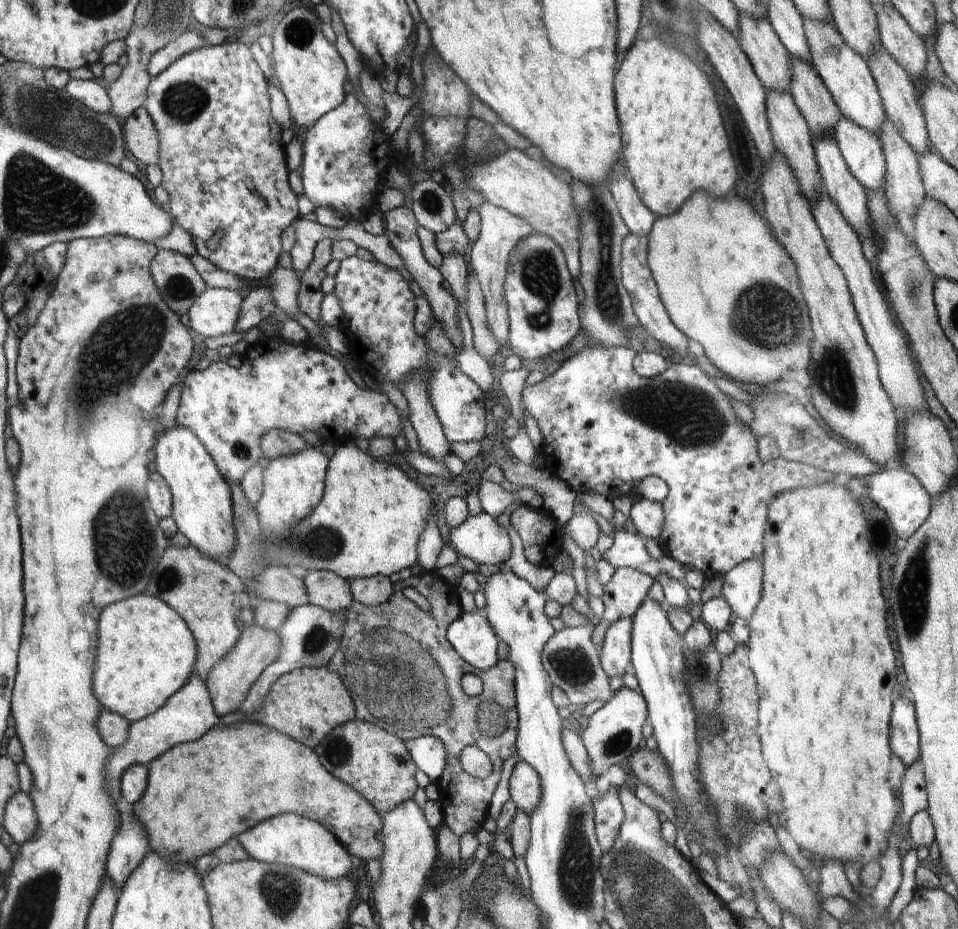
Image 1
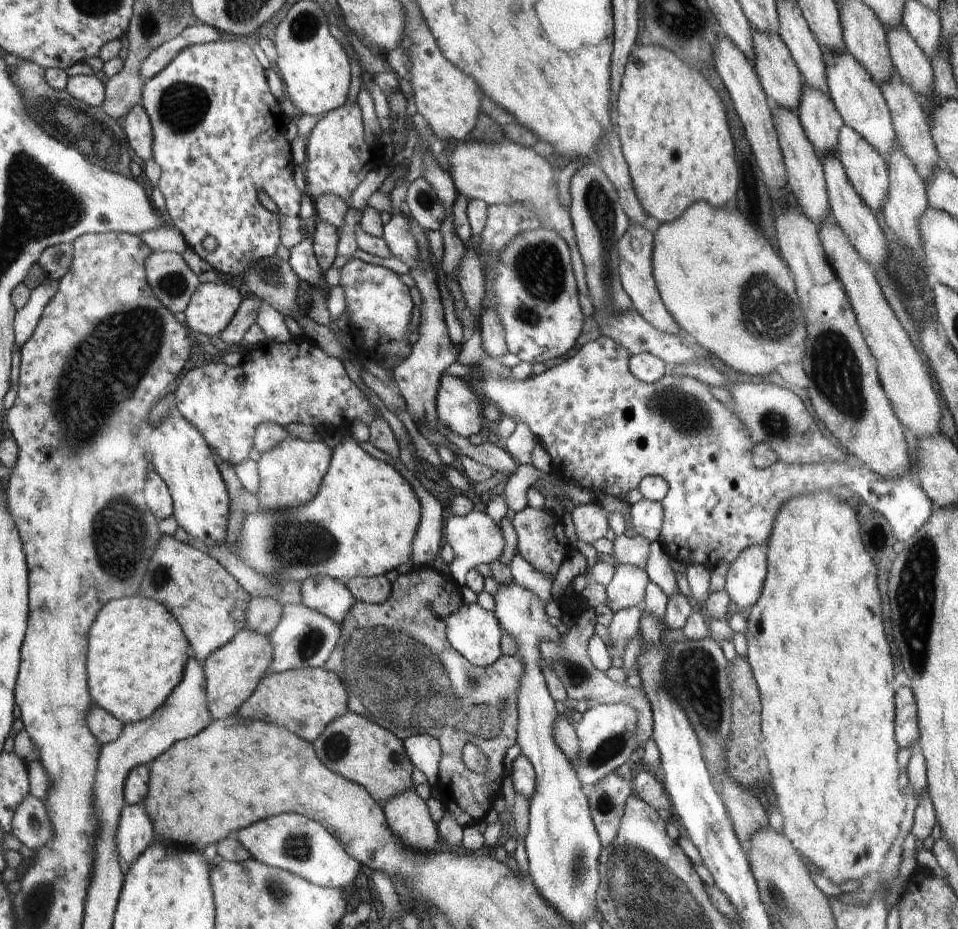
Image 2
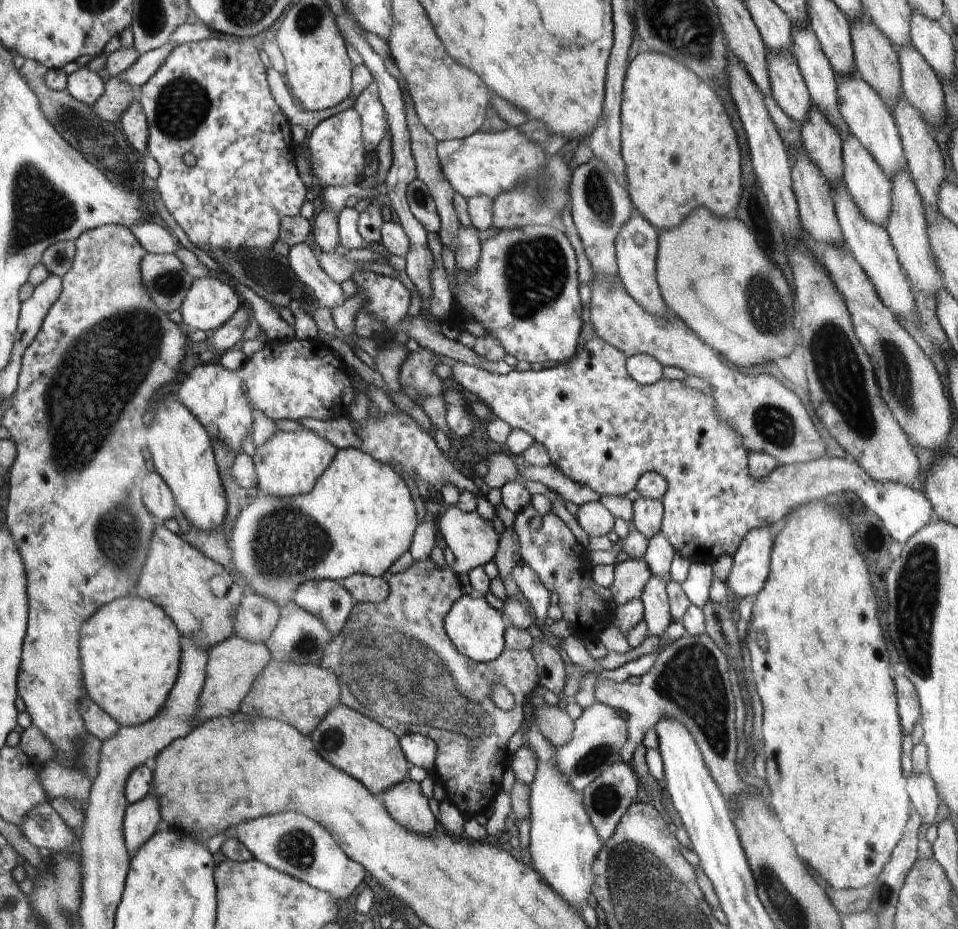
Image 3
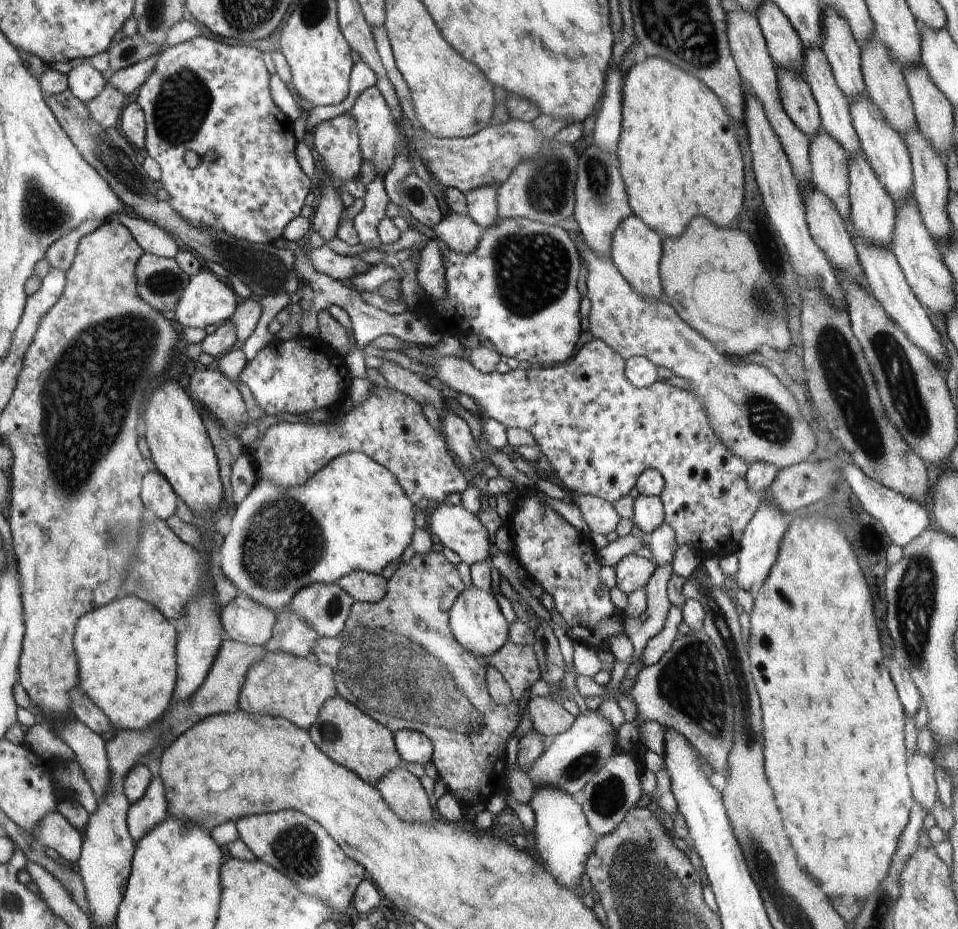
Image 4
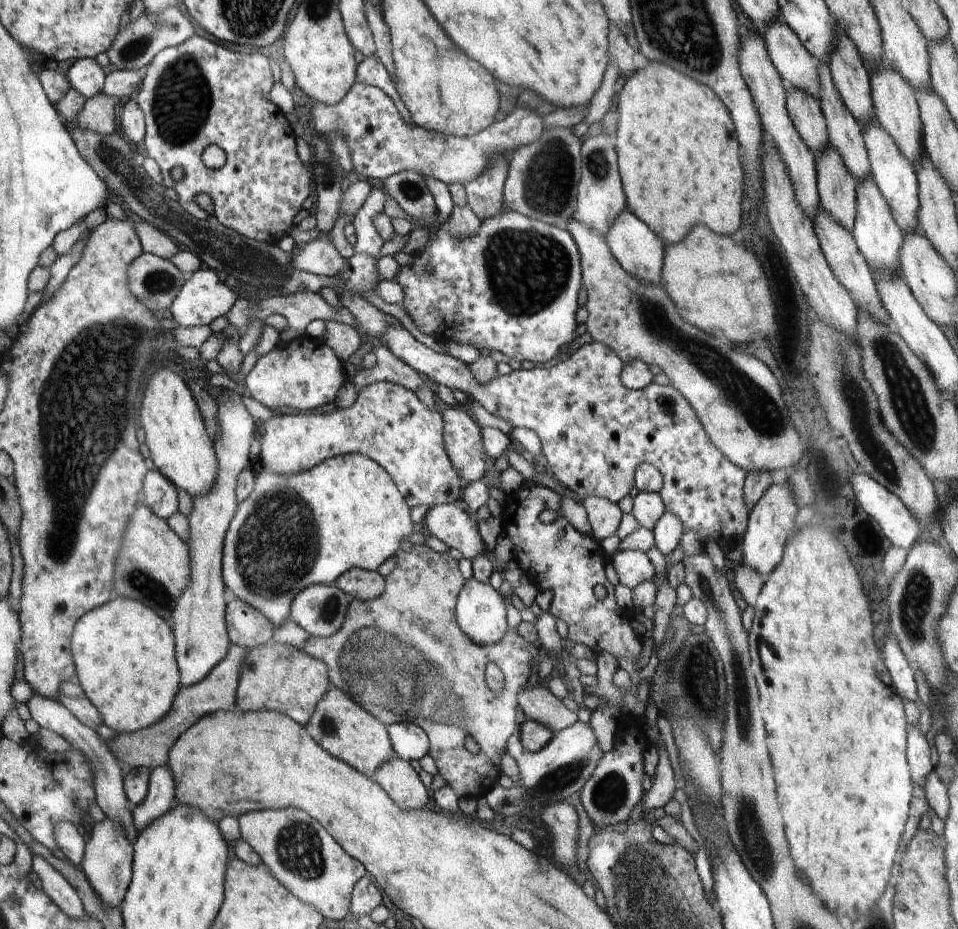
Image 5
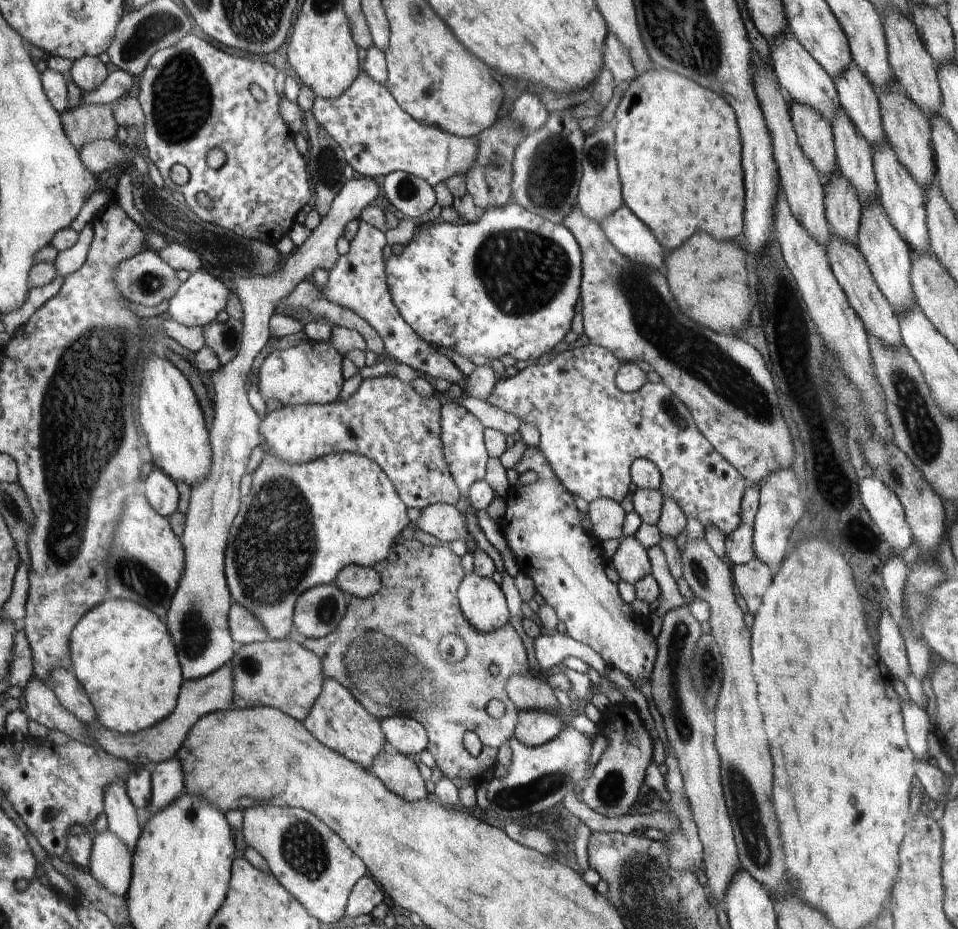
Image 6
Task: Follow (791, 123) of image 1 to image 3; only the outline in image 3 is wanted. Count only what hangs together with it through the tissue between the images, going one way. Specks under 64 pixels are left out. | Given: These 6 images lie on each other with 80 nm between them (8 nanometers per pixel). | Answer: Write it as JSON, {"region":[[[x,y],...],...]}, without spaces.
{"region":[[[804,143],[802,147],[792,149],[791,152],[789,145],[786,145],[786,148],[790,154],[794,192],[800,208],[801,224],[804,226],[806,234],[808,237],[812,237],[817,244],[844,245],[844,234],[841,232],[841,226],[837,219],[831,184],[827,181],[821,168],[810,160],[804,150]]]}

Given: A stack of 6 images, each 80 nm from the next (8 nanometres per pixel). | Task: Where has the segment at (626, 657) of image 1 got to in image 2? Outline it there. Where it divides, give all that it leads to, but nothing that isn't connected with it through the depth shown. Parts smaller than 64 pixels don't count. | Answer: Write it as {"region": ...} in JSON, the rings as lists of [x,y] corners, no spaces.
{"region":[[[634,607],[622,609],[613,614],[608,626],[610,640],[607,644],[607,651],[609,657],[623,657],[626,646],[630,644],[639,630],[642,613],[642,608]]]}

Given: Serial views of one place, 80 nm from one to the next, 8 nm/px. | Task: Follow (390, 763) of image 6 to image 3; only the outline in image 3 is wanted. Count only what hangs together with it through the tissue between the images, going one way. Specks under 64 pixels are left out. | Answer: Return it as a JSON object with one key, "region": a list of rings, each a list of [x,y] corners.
{"region":[[[406,778],[401,783],[395,784],[392,788],[386,789],[380,797],[390,812],[390,816],[398,824],[404,824],[406,829],[413,830],[414,833],[426,834],[428,837],[436,832],[436,818],[434,818],[434,814],[428,808],[428,800],[420,792],[419,782]]]}

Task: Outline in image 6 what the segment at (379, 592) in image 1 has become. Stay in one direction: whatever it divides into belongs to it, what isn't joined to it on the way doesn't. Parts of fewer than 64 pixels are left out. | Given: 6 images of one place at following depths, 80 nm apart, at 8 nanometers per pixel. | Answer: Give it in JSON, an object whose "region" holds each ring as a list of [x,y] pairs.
{"region":[[[358,565],[344,568],[335,584],[342,592],[365,599],[377,594],[382,588],[380,570]]]}

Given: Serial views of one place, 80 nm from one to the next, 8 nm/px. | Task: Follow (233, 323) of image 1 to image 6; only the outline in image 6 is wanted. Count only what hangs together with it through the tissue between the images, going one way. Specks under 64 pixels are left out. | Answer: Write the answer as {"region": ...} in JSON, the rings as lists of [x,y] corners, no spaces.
{"region":[[[208,271],[190,273],[177,294],[169,300],[167,313],[187,327],[206,327],[221,310],[226,310],[229,290]]]}

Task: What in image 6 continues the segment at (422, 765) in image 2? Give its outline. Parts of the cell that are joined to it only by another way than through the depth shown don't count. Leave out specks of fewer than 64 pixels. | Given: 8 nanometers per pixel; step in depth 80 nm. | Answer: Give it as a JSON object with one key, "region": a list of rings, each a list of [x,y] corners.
{"region":[[[396,715],[380,721],[390,748],[404,756],[416,756],[428,750],[428,730],[417,720]]]}

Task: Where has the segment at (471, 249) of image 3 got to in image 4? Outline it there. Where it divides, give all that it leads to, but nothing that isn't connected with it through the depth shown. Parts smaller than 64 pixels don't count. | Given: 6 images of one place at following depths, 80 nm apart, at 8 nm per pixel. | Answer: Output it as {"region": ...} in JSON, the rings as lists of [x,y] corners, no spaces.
{"region":[[[451,212],[450,217],[442,218],[442,222],[433,230],[450,251],[461,255],[473,253],[483,235],[483,230],[469,214],[462,216],[454,212]]]}

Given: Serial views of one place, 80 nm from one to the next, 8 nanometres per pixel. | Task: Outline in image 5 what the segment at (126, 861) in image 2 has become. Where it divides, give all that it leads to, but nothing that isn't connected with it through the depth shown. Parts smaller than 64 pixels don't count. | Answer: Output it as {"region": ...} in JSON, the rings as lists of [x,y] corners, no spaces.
{"region":[[[167,766],[151,769],[147,795],[138,806],[132,807],[133,825],[138,834],[176,804],[175,796],[176,778],[172,769]]]}

